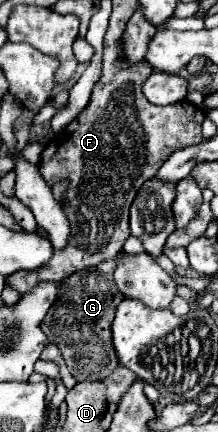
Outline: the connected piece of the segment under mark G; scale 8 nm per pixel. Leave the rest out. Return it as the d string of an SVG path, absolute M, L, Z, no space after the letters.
M120 252L112 260L100 262L96 268L84 268L84 272L74 272L72 276L64 278L60 282L60 296L56 298L56 304L52 304L40 324L48 340L60 348L70 374L78 382L108 378L118 364L112 346L110 324L114 320L116 306L124 300L112 278L120 256L126 256L126 252Z

